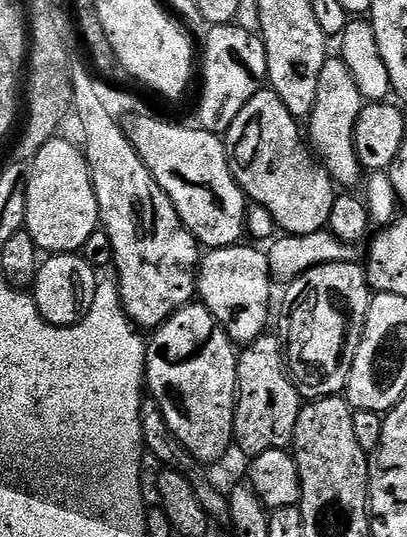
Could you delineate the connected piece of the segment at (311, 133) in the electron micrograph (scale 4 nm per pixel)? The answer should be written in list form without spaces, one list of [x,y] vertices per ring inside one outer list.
[[[326,58],[323,73],[319,73],[319,93],[315,97],[313,112],[307,120],[307,139],[317,159],[324,164],[336,186],[341,189],[353,189],[363,174],[356,153],[356,123],[362,106],[363,100],[351,77],[351,69],[347,69],[340,58]]]

